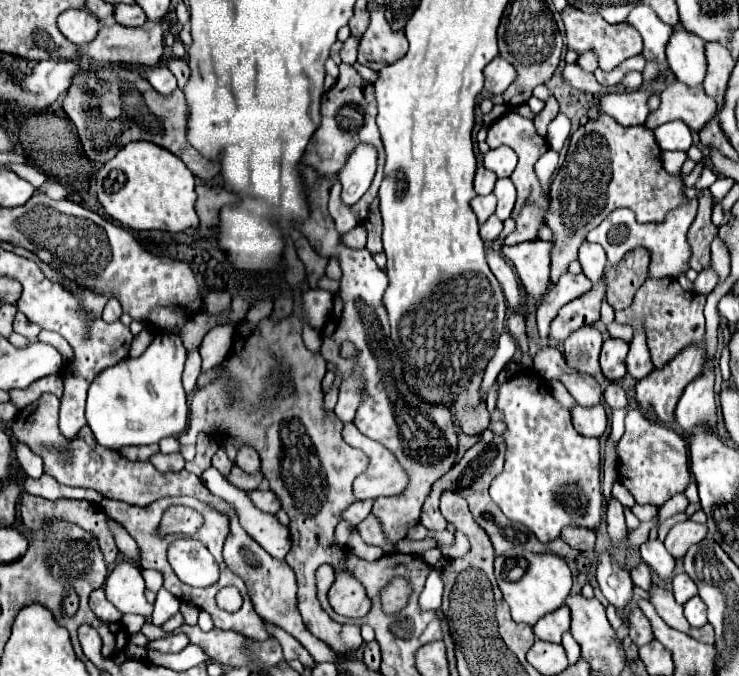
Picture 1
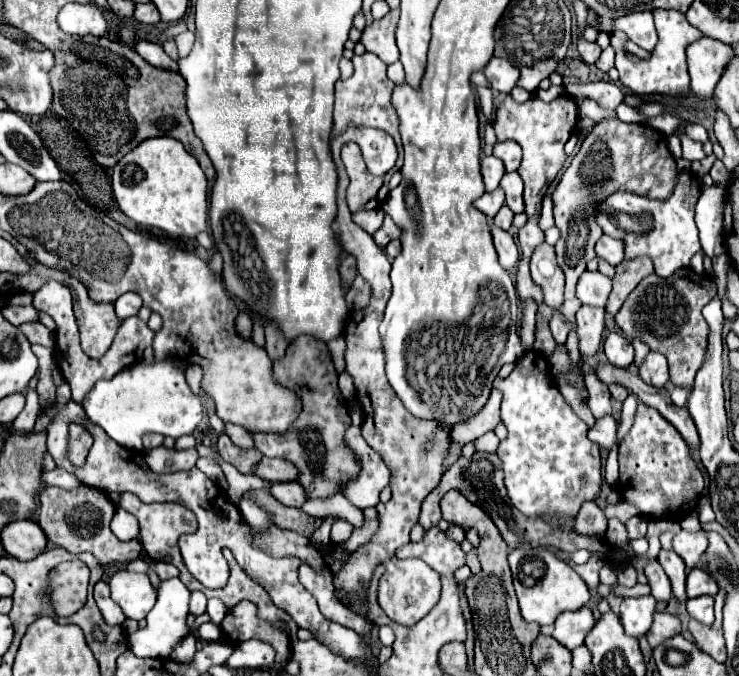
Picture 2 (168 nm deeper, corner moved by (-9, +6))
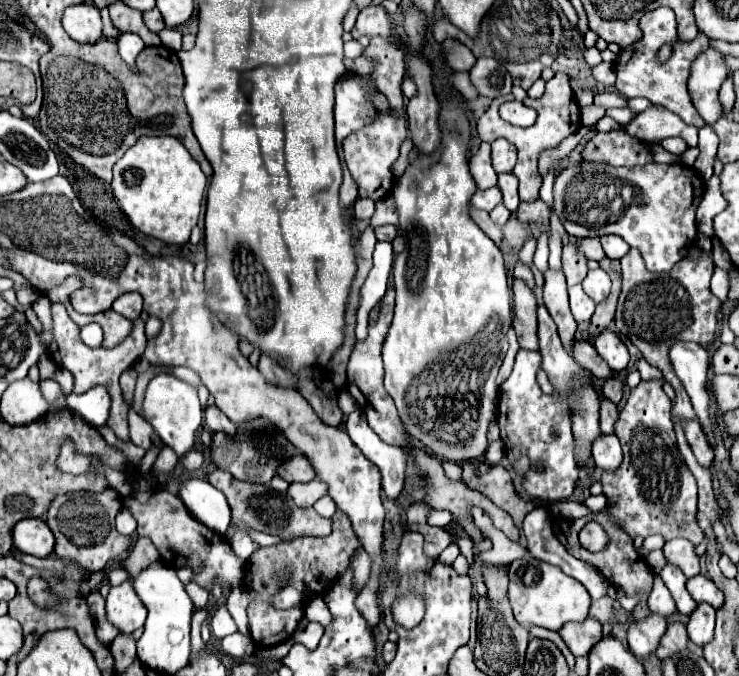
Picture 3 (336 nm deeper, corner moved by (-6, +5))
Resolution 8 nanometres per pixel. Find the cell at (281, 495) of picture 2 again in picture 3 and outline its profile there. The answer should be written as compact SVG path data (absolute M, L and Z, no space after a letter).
M312 479L308 483L290 483L288 487L288 497L298 505L298 507L312 507L320 497L326 495L324 483L318 479Z

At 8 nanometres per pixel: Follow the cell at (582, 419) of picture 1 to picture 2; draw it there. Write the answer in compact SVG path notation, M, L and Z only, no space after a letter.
M605 416L595 422L595 426L589 430L589 440L599 444L601 450L611 450L617 444L617 422L613 416Z

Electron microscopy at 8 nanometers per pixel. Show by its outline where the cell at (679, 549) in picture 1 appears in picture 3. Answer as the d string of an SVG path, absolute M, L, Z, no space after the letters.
M670 539L664 545L664 555L668 563L676 563L686 577L700 573L700 557L694 551L694 545L688 539Z

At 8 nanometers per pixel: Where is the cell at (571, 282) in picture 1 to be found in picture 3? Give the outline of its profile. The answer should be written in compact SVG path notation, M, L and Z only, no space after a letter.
M600 267L594 269L594 271L588 271L586 279L582 281L582 289L584 289L596 303L600 303L600 301L604 301L604 299L608 297L608 293L610 293L610 277L608 277Z

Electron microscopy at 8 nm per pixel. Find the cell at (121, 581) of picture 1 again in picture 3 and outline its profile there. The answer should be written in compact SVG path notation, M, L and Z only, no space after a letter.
M126 579L118 587L110 587L106 597L106 615L108 621L114 623L122 633L132 633L146 621L146 607L140 603L140 597L134 591L130 579Z

